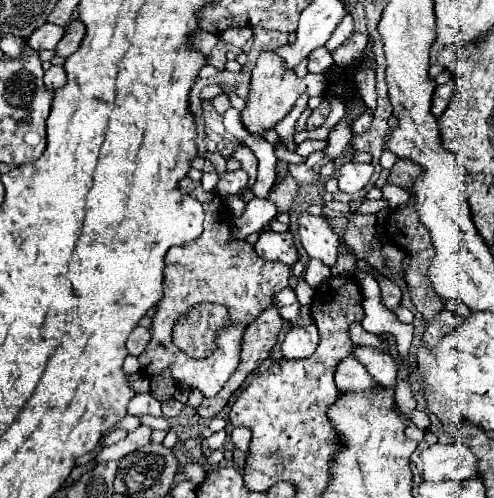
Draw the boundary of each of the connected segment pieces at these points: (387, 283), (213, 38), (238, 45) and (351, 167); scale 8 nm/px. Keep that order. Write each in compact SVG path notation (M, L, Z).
M377 278L379 282L379 288L381 288L381 298L383 298L383 304L393 310L395 306L401 304L401 290L395 282L391 282L389 278Z
M195 32L195 40L193 40L193 46L201 46L201 54L211 54L211 50L215 48L215 44L219 42L217 34L209 34L209 32Z
M229 28L229 30L225 30L221 34L221 40L225 44L231 44L235 50L241 50L251 36L253 36L253 30L251 28L241 28L241 30L239 28Z
M347 162L343 164L339 172L339 190L341 192L359 192L365 188L373 174L371 164L357 164L357 162Z

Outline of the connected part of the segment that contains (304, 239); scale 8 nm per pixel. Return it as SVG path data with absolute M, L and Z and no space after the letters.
M303 212L299 216L299 236L303 248L311 258L321 260L329 268L337 262L337 234L327 226L321 216L311 216L309 212Z

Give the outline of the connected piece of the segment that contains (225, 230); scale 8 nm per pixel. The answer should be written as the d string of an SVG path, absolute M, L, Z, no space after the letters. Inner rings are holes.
M191 178L179 180L179 190L183 194L193 196L203 204L205 210L205 230L199 238L193 242L187 242L183 246L169 248L165 256L165 284L163 284L163 298L155 306L153 322L151 322L151 340L145 346L145 350L139 356L141 368L149 374L161 374L163 368L169 368L175 380L181 380L189 384L191 388L199 388L203 396L215 396L223 384L229 380L229 376L237 370L237 358L241 352L241 336L243 330L271 304L271 298L285 286L289 286L291 266L281 262L265 262L255 254L255 248L247 244L245 240L231 242L229 244L229 208L225 200L217 192L205 192L201 188L201 182L193 182ZM201 302L215 302L229 310L229 324L221 326L217 332L217 348L211 352L211 356L197 360L189 354L181 352L173 340L173 324L179 314L191 310L195 304Z

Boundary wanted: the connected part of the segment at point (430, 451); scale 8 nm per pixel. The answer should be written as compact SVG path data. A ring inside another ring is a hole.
M435 444L421 452L423 480L469 480L477 478L477 458L461 444Z

